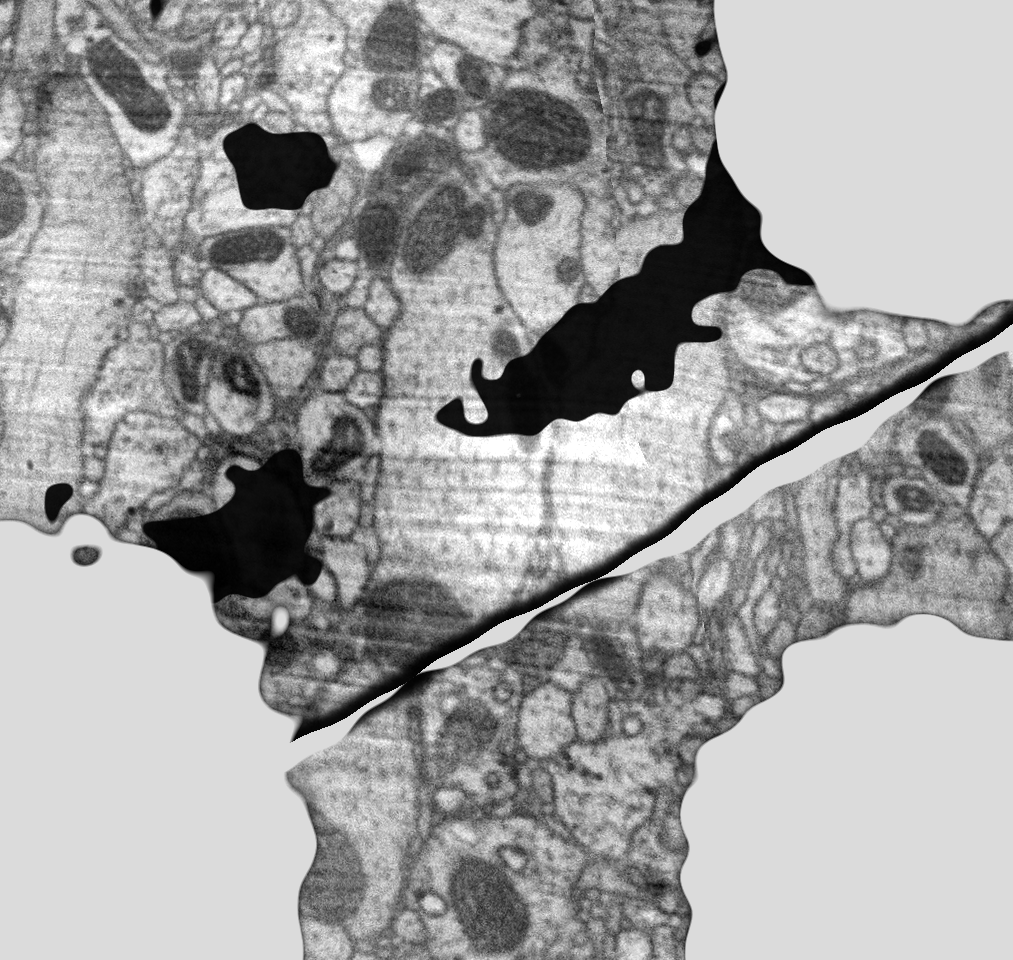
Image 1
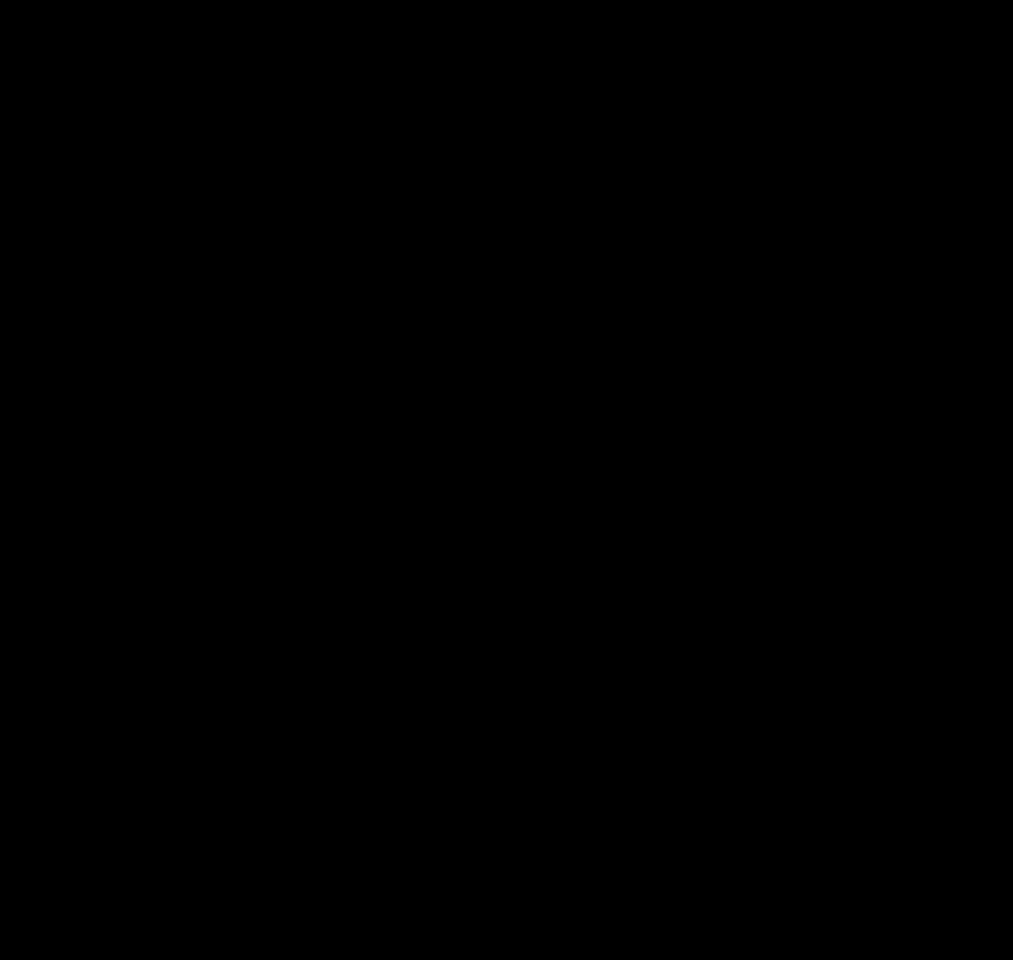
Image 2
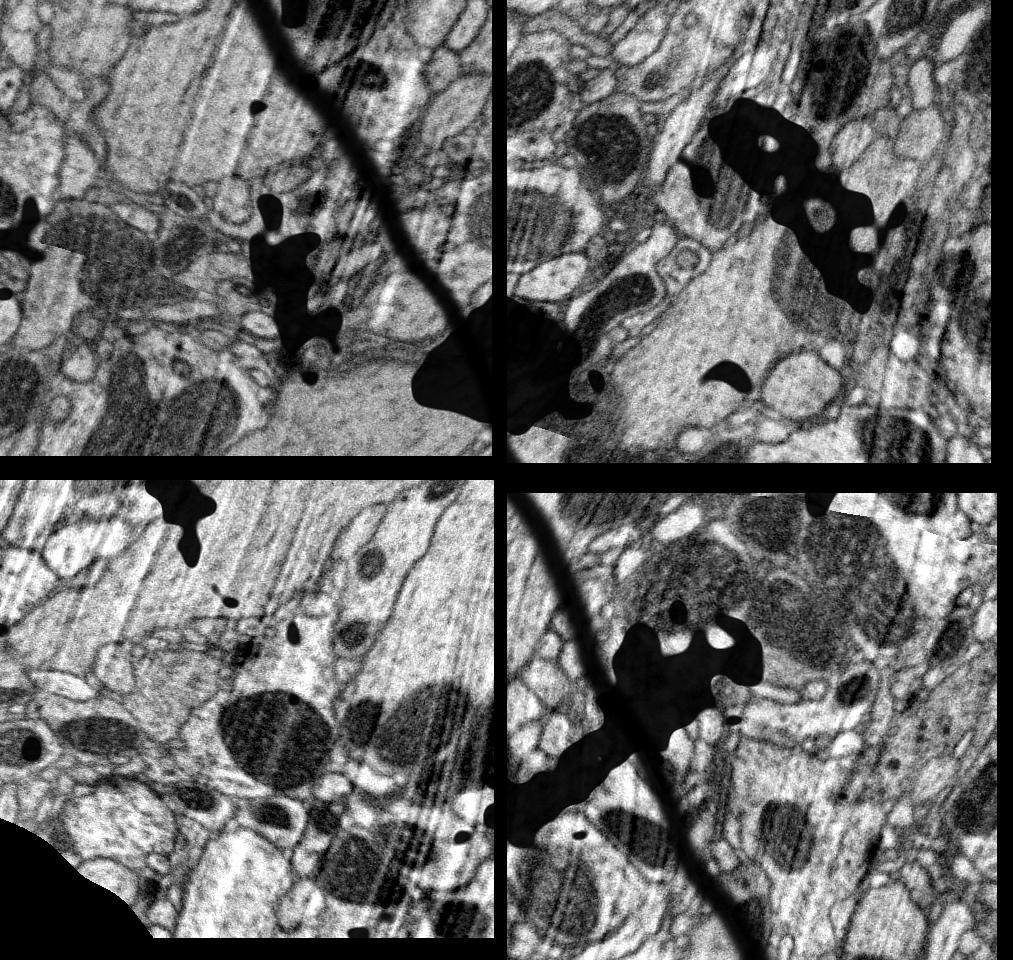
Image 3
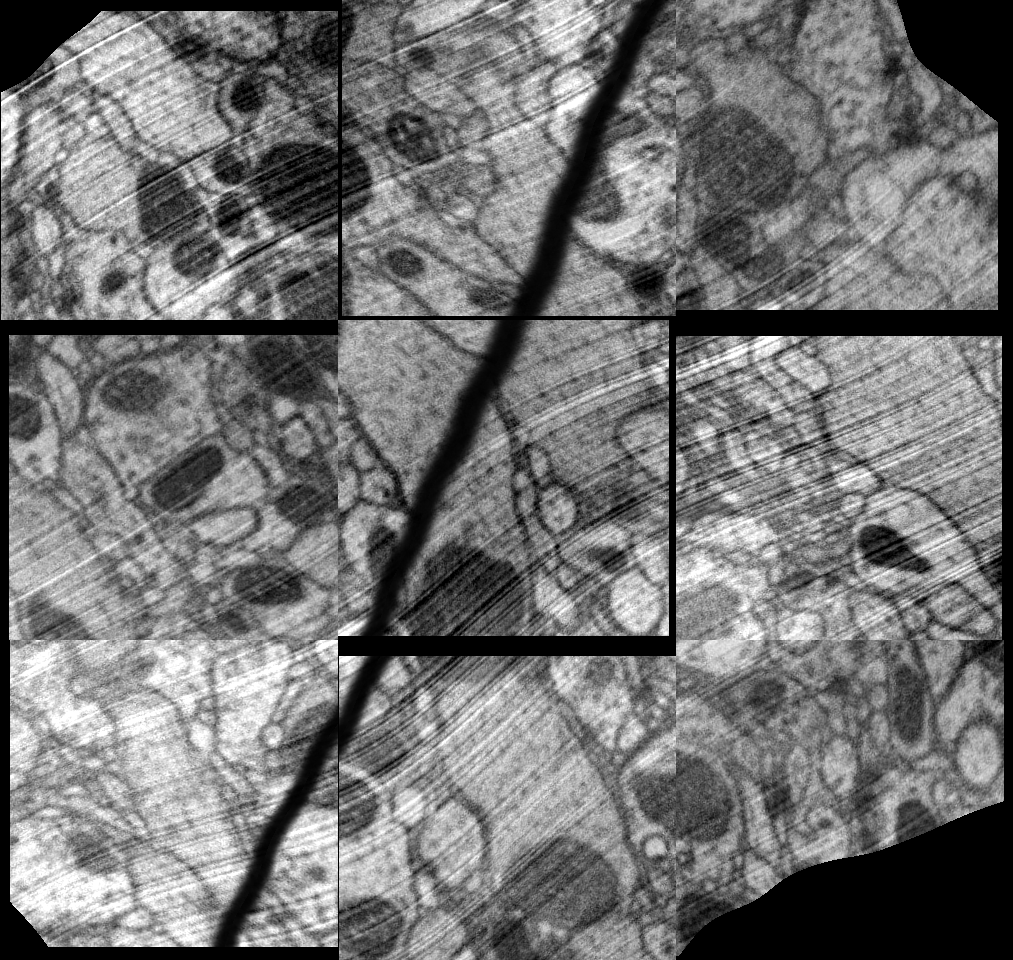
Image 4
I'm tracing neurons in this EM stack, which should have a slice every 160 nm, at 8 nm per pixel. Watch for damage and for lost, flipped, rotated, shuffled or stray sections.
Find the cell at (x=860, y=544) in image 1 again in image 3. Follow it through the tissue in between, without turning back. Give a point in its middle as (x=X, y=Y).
(x=232, y=206)

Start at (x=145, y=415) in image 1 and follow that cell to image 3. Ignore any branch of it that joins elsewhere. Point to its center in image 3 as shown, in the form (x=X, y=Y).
(x=852, y=691)

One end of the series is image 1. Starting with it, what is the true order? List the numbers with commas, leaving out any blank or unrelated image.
1, 4, 3

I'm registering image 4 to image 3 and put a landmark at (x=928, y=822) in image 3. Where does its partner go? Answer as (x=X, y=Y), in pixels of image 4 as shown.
(x=79, y=797)

